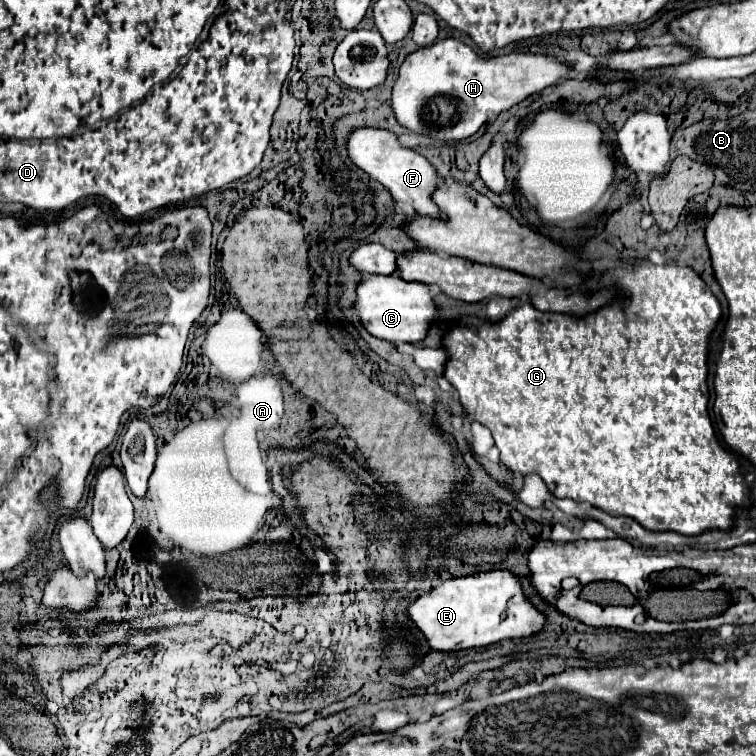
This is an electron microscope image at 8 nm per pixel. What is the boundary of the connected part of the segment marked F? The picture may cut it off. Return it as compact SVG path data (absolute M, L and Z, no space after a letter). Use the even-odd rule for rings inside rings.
M357 128L351 132L347 140L347 152L349 152L349 158L361 170L365 170L377 182L381 182L395 200L399 200L405 206L409 204L419 216L423 214L423 216L439 218L439 220L447 218L443 212L439 212L439 206L433 202L433 192L439 186L439 174L435 166L425 156L417 154L415 150L401 146L393 132L381 130L381 128Z

